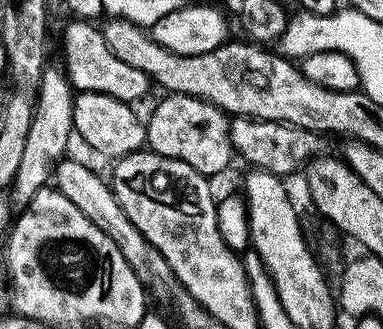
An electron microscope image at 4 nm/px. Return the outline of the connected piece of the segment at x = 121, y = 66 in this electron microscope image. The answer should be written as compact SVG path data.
M74 19L63 32L64 72L72 87L80 93L103 93L131 103L146 95L151 88L147 75L121 61L105 44L102 29L90 21Z

